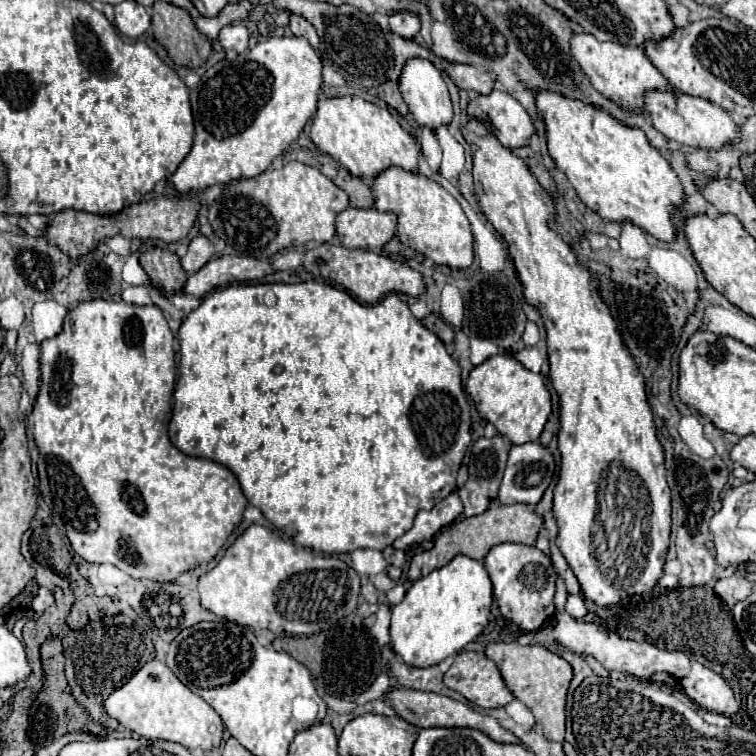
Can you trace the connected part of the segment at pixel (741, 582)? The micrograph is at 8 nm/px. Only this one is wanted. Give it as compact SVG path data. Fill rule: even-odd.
M731 575L731 577L719 579L715 583L715 593L727 605L735 605L737 601L743 601L743 599L747 599L751 595L751 583L741 575Z

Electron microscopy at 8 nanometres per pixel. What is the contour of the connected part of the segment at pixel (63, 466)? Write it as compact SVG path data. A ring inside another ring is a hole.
M93 299L83 301L75 309L69 311L63 331L47 339L39 345L41 349L41 389L33 407L33 413L29 417L29 425L33 431L33 439L39 447L39 491L43 501L53 509L59 511L63 517L67 537L71 541L73 551L83 557L89 563L111 563L119 569L123 569L133 579L151 579L151 581L177 581L181 573L195 569L197 565L211 561L225 545L229 535L239 527L243 519L243 511L247 509L247 499L241 493L237 477L225 469L225 465L201 459L201 457L189 457L181 453L167 437L167 425L171 421L171 399L175 389L175 349L173 349L173 333L167 325L165 315L155 305L129 305L125 301L113 301L113 299Z

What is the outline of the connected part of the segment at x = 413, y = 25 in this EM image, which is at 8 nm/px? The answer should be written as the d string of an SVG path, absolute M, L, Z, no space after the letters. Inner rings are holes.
M397 11L397 13L389 15L389 27L393 33L397 33L405 39L413 39L421 29L421 19L417 13Z

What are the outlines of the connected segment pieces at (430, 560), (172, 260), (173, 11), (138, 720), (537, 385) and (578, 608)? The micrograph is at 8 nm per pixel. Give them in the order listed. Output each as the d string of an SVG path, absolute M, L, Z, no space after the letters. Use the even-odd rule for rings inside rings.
M515 503L515 505L491 505L485 513L457 521L443 529L437 539L435 547L431 551L423 551L411 559L411 567L407 577L411 581L417 581L421 575L431 573L433 569L439 569L441 565L447 565L453 557L465 555L473 557L477 561L483 561L485 555L489 553L491 547L501 545L501 543L523 543L523 545L535 545L539 531L543 529L543 517L537 515L535 511L529 511L527 505Z
M143 247L139 257L149 281L153 287L161 289L163 295L175 295L181 293L187 273L179 265L179 257L167 249L157 247Z
M157 1L151 7L151 29L175 65L199 69L211 53L209 39L197 31L191 15L177 5Z
M157 659L147 661L131 677L129 683L125 683L121 689L115 689L105 701L105 711L113 719L117 719L125 729L133 731L143 739L173 741L173 743L185 745L191 751L193 749L211 751L219 747L223 739L223 729L225 729L215 709L209 707L199 695L191 693L177 679L177 675Z
M495 355L475 367L465 383L465 389L475 401L479 415L493 423L495 429L513 445L537 441L551 415L551 393L545 387L543 377L525 369L511 355Z
M569 595L567 599L567 605L565 605L565 611L573 617L573 619L583 619L587 615L587 609L585 609L585 603L583 603L583 597L581 595Z

